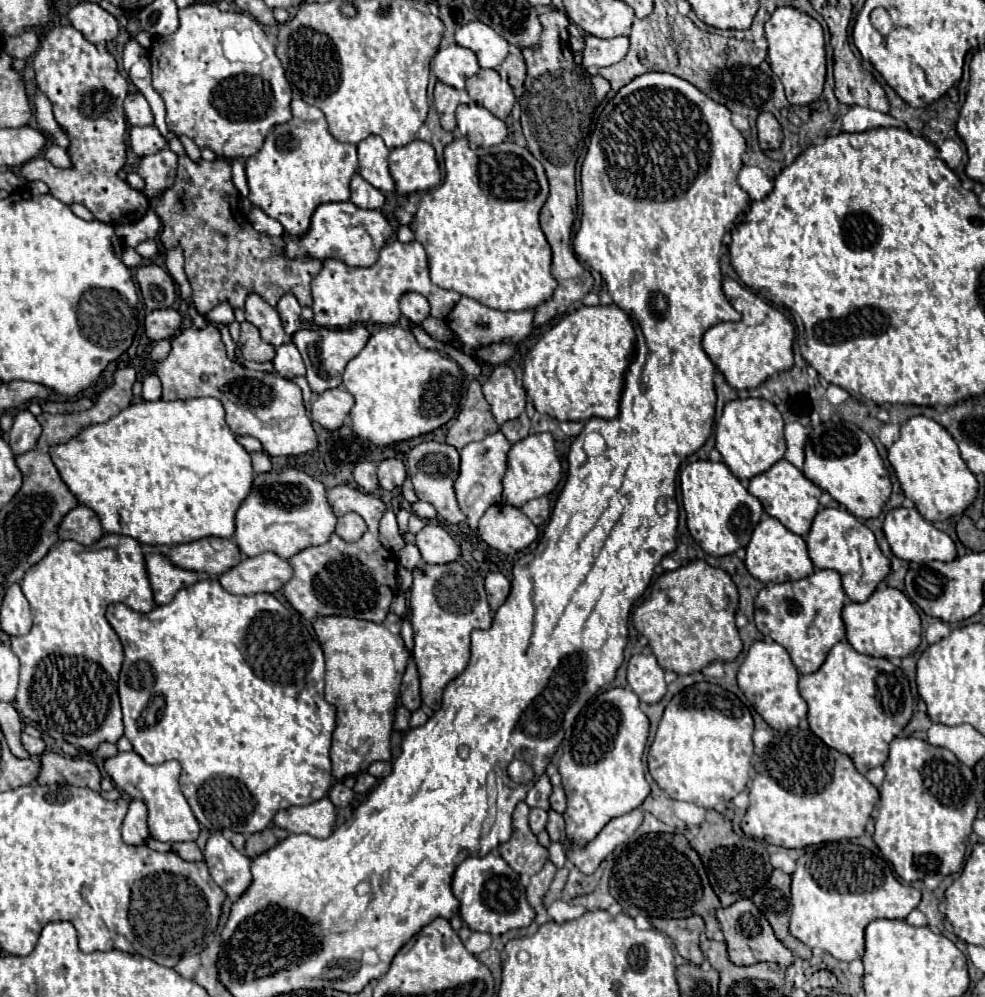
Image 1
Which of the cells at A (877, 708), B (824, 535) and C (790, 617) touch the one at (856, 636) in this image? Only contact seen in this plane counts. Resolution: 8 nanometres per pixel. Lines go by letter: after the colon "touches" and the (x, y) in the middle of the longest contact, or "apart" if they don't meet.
A: touches (864, 654)
B: touches (867, 598)
C: touches (842, 620)

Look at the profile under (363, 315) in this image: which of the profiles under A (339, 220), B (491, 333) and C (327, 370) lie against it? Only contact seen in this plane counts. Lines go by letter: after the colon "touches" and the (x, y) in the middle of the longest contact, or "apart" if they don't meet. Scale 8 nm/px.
A: touches (356, 266)
B: touches (452, 308)
C: touches (343, 327)

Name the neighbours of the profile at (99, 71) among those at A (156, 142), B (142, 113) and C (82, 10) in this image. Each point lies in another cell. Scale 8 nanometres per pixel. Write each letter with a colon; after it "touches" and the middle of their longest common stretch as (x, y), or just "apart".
A: touches (126, 136)
B: touches (124, 111)
C: touches (84, 36)

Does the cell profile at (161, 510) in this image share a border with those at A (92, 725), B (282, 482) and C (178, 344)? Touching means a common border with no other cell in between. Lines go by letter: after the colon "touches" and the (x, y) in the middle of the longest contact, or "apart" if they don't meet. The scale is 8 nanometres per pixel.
A: touches (125, 535)
B: touches (240, 505)
C: touches (206, 396)

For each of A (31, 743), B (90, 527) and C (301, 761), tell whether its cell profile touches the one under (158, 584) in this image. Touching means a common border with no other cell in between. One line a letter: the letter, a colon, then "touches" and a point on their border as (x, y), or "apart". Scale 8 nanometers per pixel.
A: apart
B: apart
C: touches (179, 590)

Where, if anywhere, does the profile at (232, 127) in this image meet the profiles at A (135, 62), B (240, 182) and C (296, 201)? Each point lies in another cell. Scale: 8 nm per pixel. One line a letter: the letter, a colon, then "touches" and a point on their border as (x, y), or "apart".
A: touches (156, 90)
B: touches (236, 158)
C: touches (272, 128)

